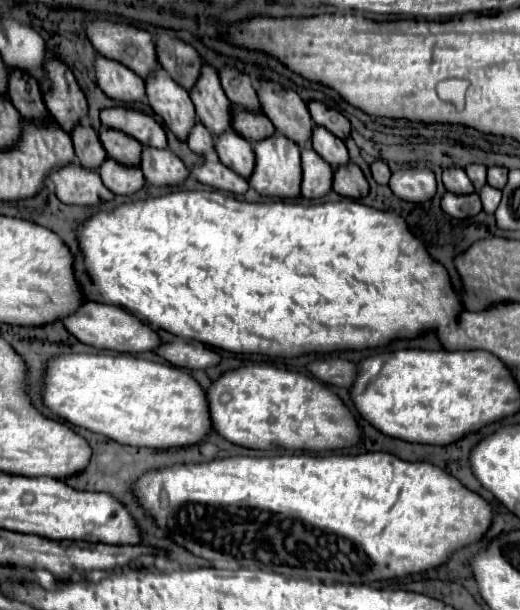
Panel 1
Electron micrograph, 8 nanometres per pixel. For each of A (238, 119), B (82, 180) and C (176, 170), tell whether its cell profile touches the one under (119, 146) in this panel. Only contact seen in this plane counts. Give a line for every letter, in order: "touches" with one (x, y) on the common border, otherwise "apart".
A: apart
B: apart
C: touches (139, 154)

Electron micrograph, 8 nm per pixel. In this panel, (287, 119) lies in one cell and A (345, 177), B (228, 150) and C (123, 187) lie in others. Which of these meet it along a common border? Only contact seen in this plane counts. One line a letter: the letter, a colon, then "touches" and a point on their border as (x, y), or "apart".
A: apart
B: apart
C: apart

